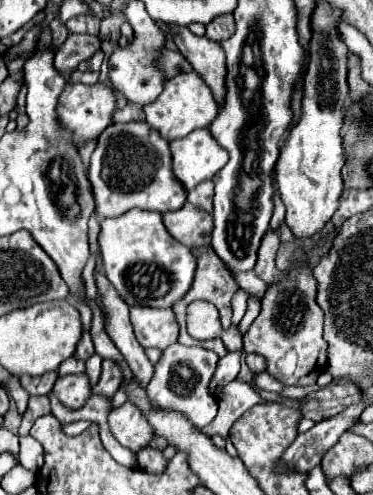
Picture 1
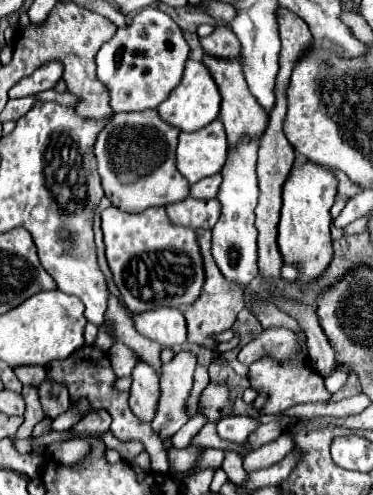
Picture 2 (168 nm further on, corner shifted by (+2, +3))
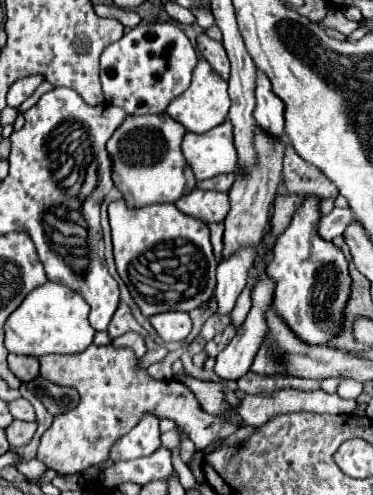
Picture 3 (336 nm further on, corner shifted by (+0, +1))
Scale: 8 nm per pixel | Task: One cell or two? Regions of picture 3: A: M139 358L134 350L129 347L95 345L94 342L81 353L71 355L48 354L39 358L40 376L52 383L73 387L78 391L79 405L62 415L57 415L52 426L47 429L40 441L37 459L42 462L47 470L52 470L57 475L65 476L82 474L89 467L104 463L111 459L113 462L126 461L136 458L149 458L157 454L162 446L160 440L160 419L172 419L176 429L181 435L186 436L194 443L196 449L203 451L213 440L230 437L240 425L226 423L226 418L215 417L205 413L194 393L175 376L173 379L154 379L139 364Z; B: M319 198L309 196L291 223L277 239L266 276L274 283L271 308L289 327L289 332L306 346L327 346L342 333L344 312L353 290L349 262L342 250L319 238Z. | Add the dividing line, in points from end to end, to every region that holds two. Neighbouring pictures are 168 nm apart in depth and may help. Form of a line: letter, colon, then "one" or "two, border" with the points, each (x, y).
A: two, border (159, 419), (152, 414), (146, 414), (111, 447), (109, 458)
B: one

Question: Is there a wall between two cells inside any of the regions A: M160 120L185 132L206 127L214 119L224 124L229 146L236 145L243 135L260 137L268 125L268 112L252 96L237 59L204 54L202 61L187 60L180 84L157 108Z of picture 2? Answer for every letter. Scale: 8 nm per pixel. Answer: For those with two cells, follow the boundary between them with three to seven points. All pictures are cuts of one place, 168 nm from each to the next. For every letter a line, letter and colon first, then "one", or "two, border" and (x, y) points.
A: two, border (201, 61), (207, 68), (219, 93), (220, 102), (217, 118)

